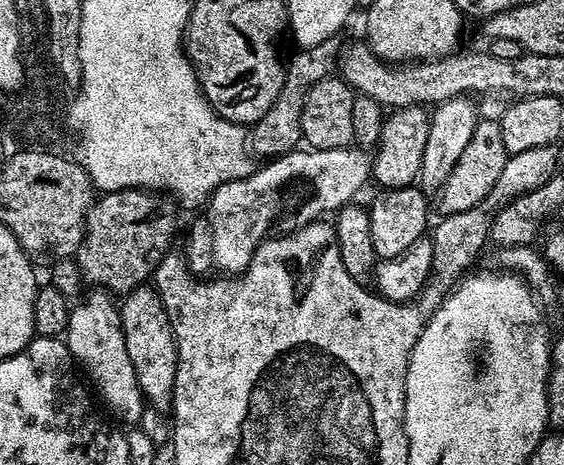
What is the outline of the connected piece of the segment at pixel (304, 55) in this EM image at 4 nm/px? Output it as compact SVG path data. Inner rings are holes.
M337 38L324 41L315 47L304 47L295 50L295 55L285 64L286 76L284 85L280 85L280 93L276 101L272 101L268 113L260 117L248 131L248 146L259 160L269 161L277 159L280 155L287 155L295 150L303 142L302 114L304 113L304 101L312 89L321 79L331 78L333 69L340 59L340 43Z

